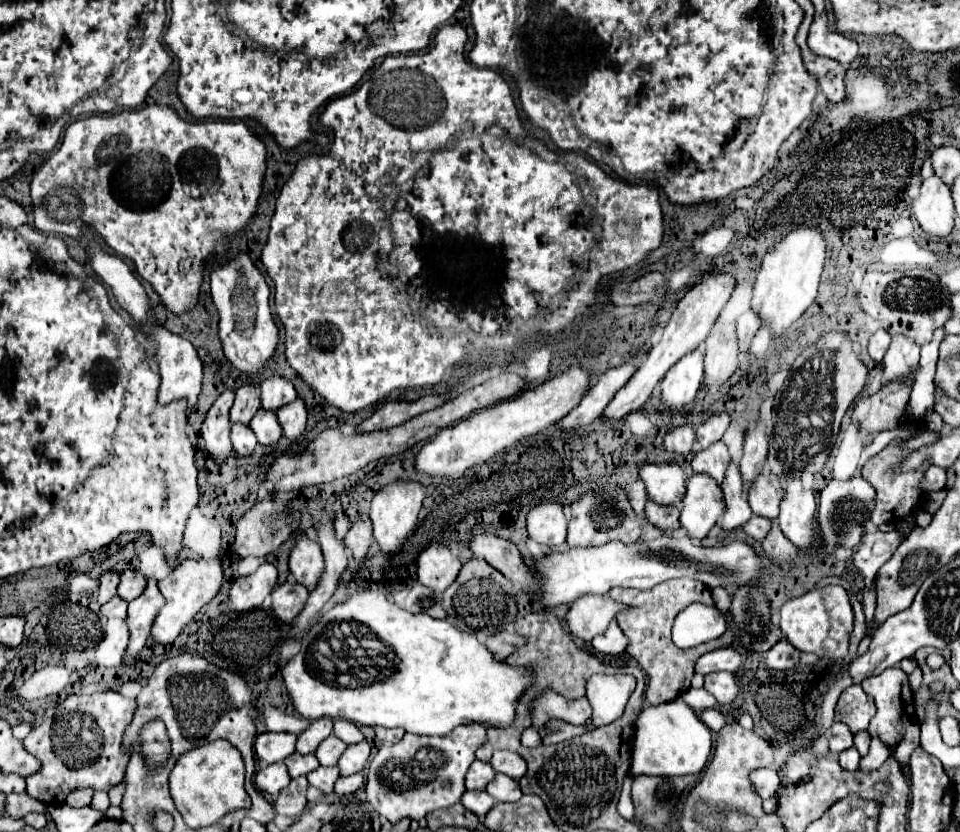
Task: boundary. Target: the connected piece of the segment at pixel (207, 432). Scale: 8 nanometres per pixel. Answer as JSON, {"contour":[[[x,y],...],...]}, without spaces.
{"contour":[[[225,389],[211,405],[207,419],[203,421],[203,427],[201,427],[201,437],[205,441],[205,447],[209,449],[211,457],[217,463],[223,461],[233,451],[233,445],[229,439],[231,405],[233,405],[233,391]]]}

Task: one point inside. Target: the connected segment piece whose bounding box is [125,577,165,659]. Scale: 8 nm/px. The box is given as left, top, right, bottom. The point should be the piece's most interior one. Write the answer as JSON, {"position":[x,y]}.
{"position":[142,611]}

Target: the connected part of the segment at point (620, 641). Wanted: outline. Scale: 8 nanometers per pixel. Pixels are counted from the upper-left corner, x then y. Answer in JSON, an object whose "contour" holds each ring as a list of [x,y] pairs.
{"contour":[[[611,621],[611,625],[607,627],[605,633],[593,637],[591,641],[593,649],[597,653],[605,653],[605,655],[617,655],[617,653],[623,653],[625,647],[627,647],[627,637],[623,635],[623,631],[619,629],[617,621]]]}

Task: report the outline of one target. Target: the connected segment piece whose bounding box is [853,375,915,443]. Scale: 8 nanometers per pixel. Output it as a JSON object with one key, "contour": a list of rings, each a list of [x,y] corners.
{"contour":[[[915,375],[903,377],[903,381],[889,381],[877,393],[869,397],[859,397],[853,409],[853,417],[859,421],[861,431],[865,431],[863,443],[873,441],[873,433],[881,429],[893,429],[905,413],[913,389]]]}

